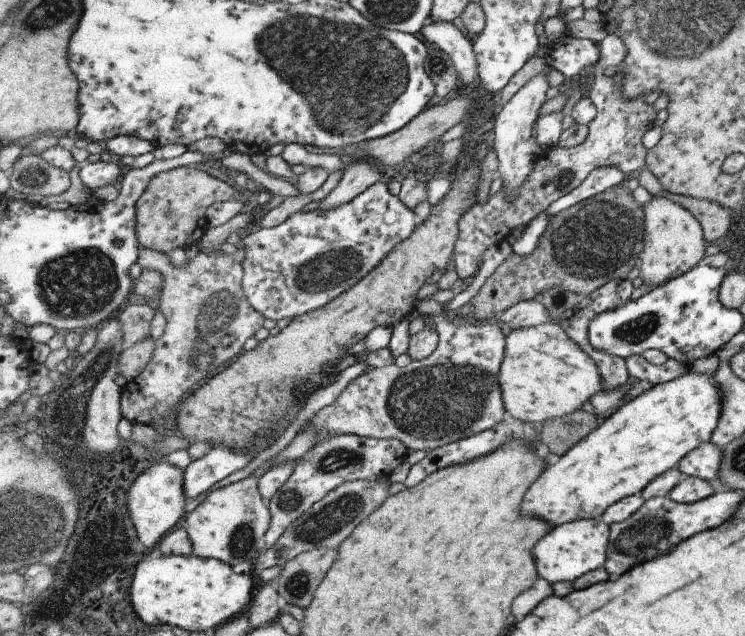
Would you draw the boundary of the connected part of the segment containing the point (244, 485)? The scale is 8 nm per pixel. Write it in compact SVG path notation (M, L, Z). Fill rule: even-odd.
M248 476L226 486L211 490L185 516L183 524L191 537L197 557L217 559L230 564L255 560L266 548L266 534L270 530L270 505L261 494L258 482L262 476Z

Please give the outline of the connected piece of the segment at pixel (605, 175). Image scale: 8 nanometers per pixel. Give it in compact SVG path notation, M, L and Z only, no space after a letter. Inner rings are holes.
M599 167L596 168L573 192L562 196L550 205L545 212L552 219L556 214L562 213L564 210L583 202L584 200L593 198L599 193L605 192L610 188L626 182L625 171L619 167Z

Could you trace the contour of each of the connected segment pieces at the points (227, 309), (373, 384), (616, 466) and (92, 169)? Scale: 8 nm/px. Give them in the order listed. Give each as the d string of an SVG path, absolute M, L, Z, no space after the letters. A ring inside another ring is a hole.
M143 248L138 263L143 269L162 272L165 284L159 302L159 311L167 317L168 323L165 334L155 341L156 349L145 372L123 388L121 412L123 418L132 424L155 425L173 408L177 408L185 396L191 396L197 391L205 380L213 379L244 354L245 340L249 340L259 332L259 328L263 328L266 316L255 310L247 298L242 285L245 279L243 263L235 262L229 255L208 255L199 252L189 264L175 268L162 252Z
M422 299L415 307L417 315L429 318L440 334L437 350L422 361L412 361L406 367L390 364L376 367L359 375L330 405L313 417L318 428L316 444L333 435L351 433L376 439L399 439L409 450L423 450L427 454L437 447L448 445L457 439L476 435L488 428L497 427L506 418L506 404L502 399L499 373L506 356L507 331L498 320L473 322L441 313L441 304L432 299Z
M716 372L707 376L687 373L672 381L651 386L603 420L597 430L578 442L567 454L561 455L559 462L547 466L531 486L531 492L527 492L527 500L523 500L523 514L537 514L547 522L551 520L552 528L577 519L601 517L611 505L641 493L658 476L677 467L700 444L711 441L725 411L723 403L725 390L716 380Z
M116 158L105 162L105 160L92 163L83 163L79 171L79 178L89 189L99 190L107 184L115 184L119 178L124 176L124 168Z

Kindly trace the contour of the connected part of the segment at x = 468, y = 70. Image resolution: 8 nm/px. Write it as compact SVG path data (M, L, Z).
M429 19L429 22L421 28L420 37L427 44L439 45L451 56L460 74L462 86L469 84L479 86L477 82L479 82L480 76L474 44L453 22Z

